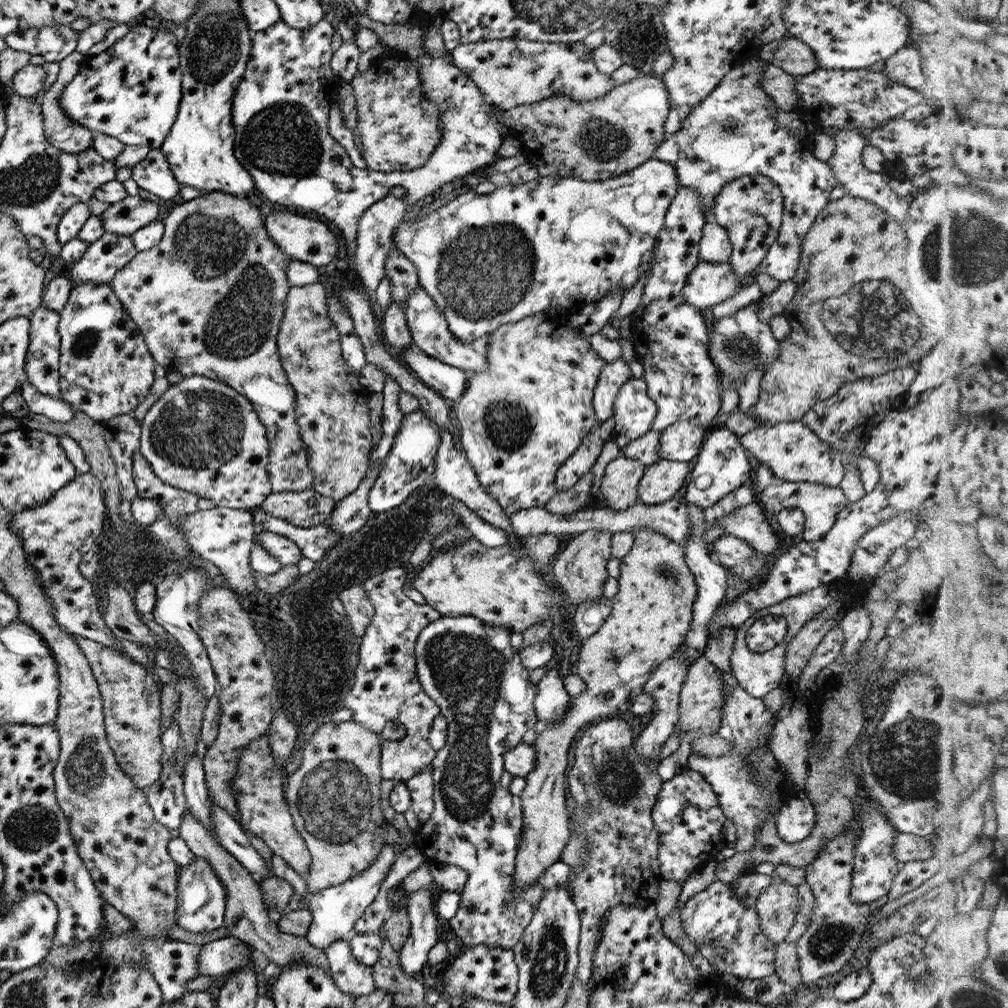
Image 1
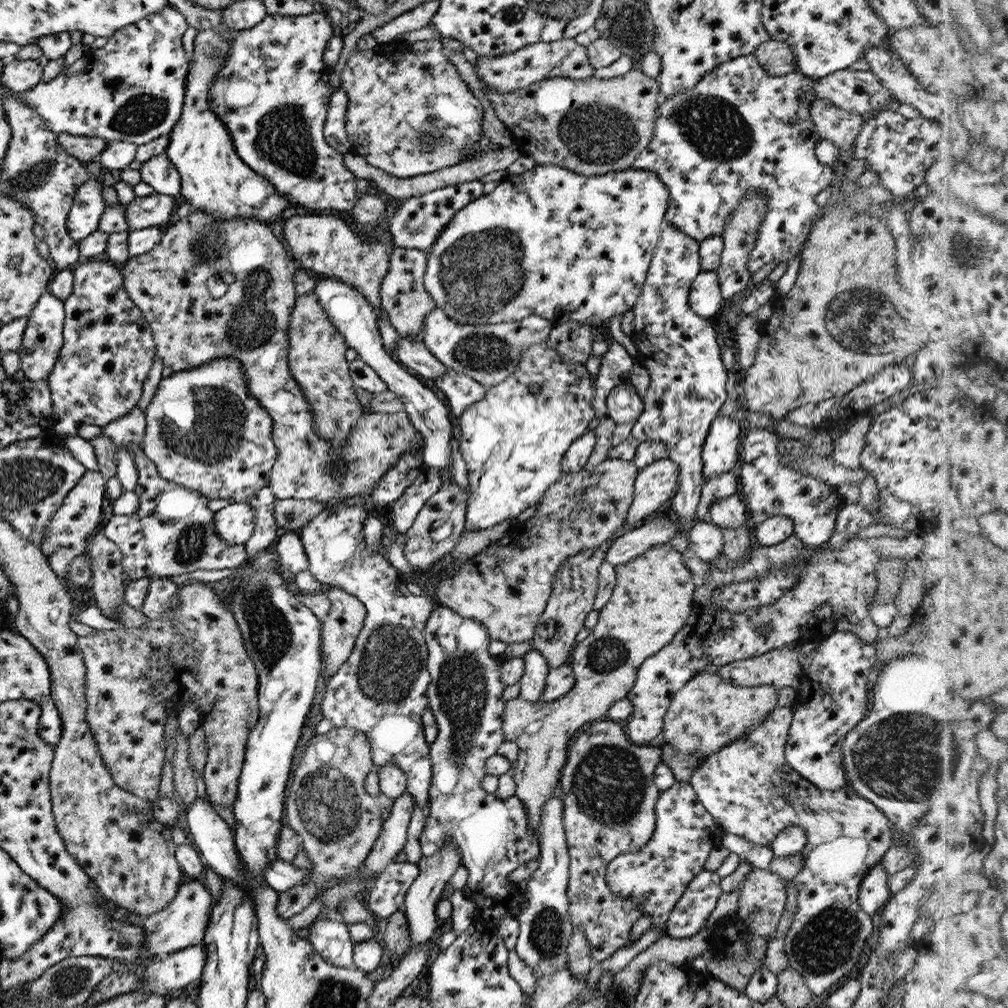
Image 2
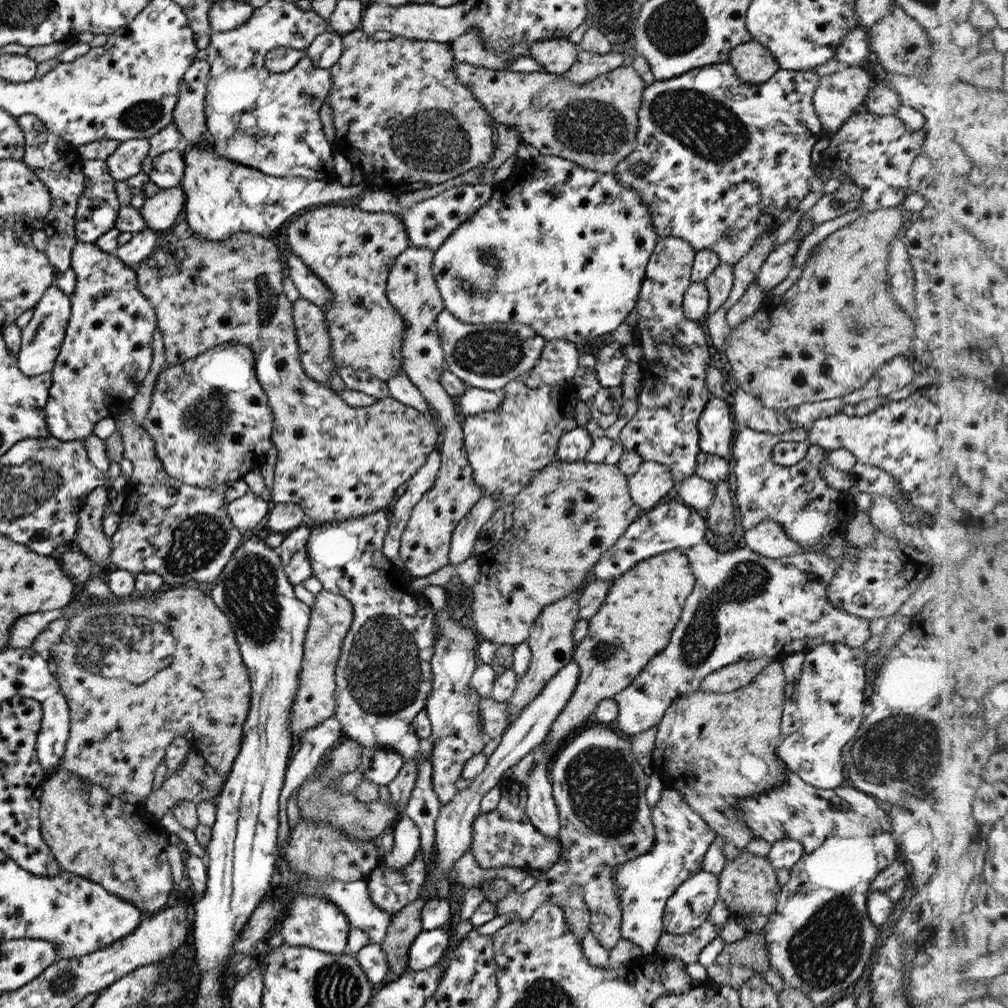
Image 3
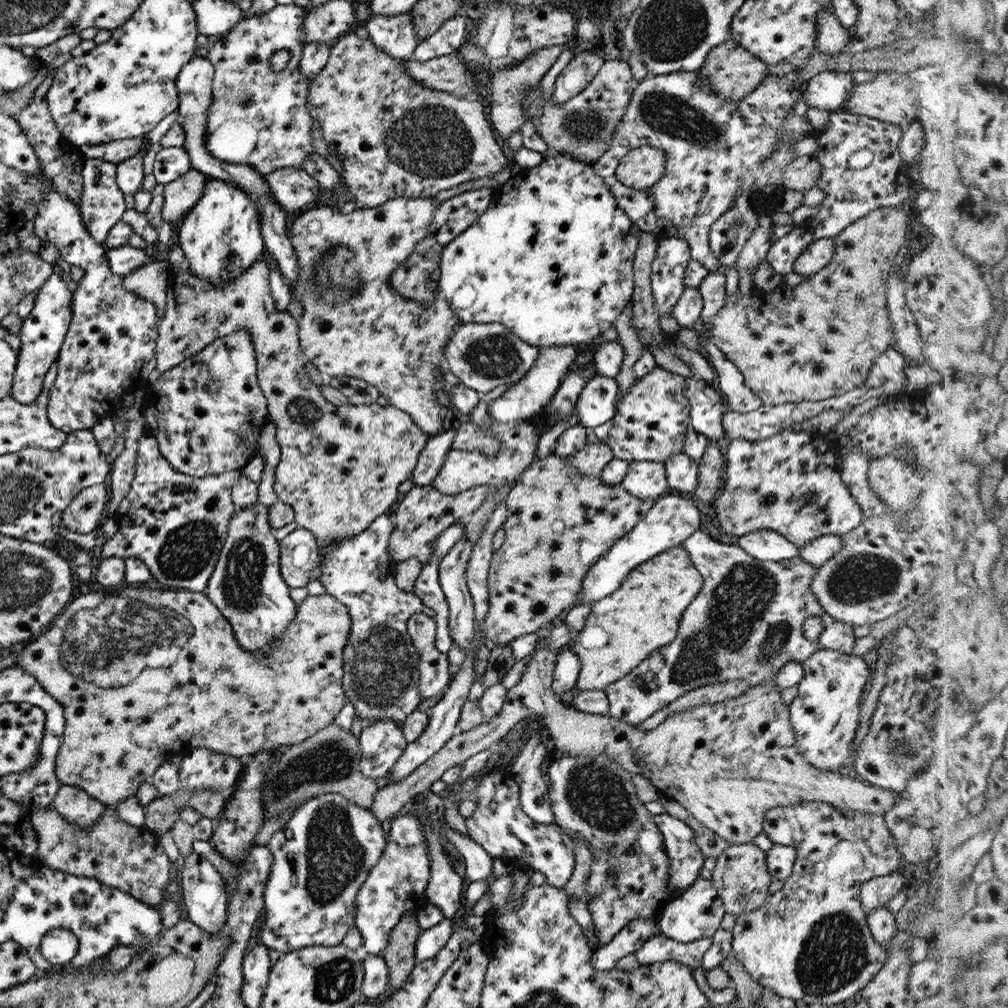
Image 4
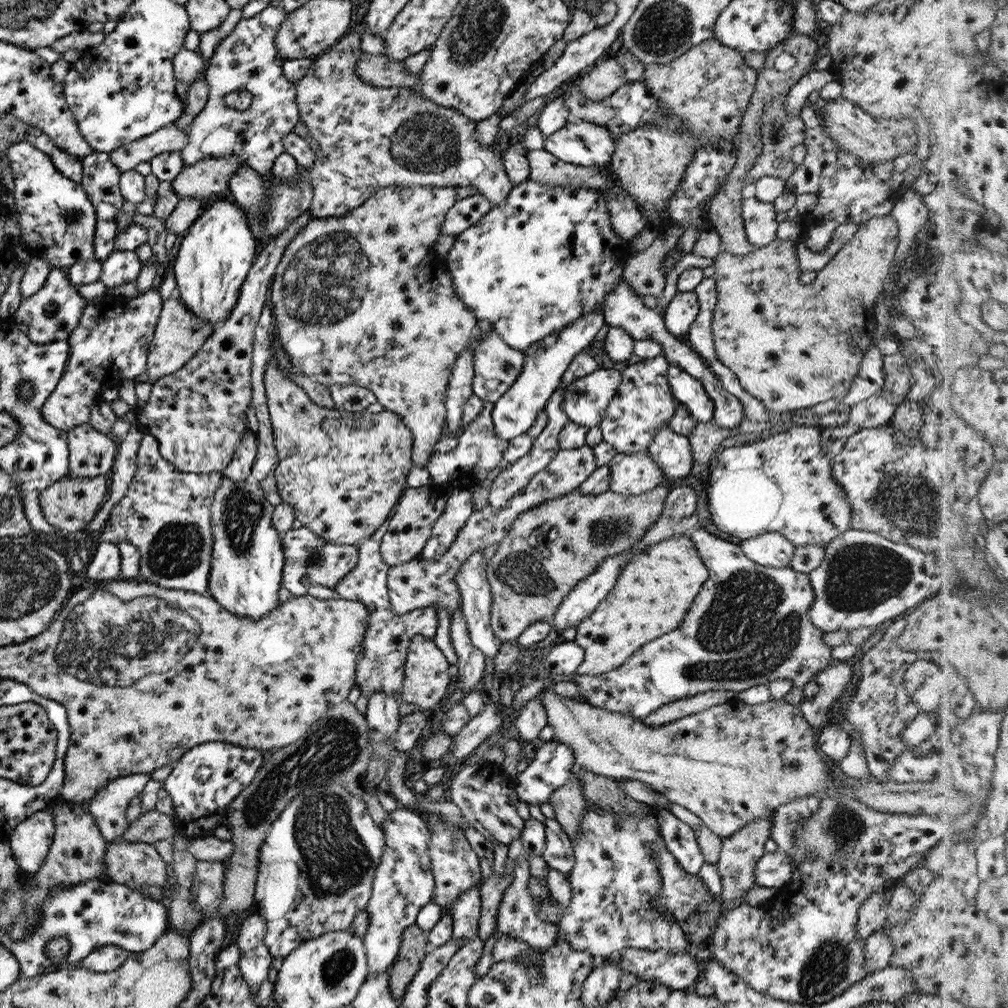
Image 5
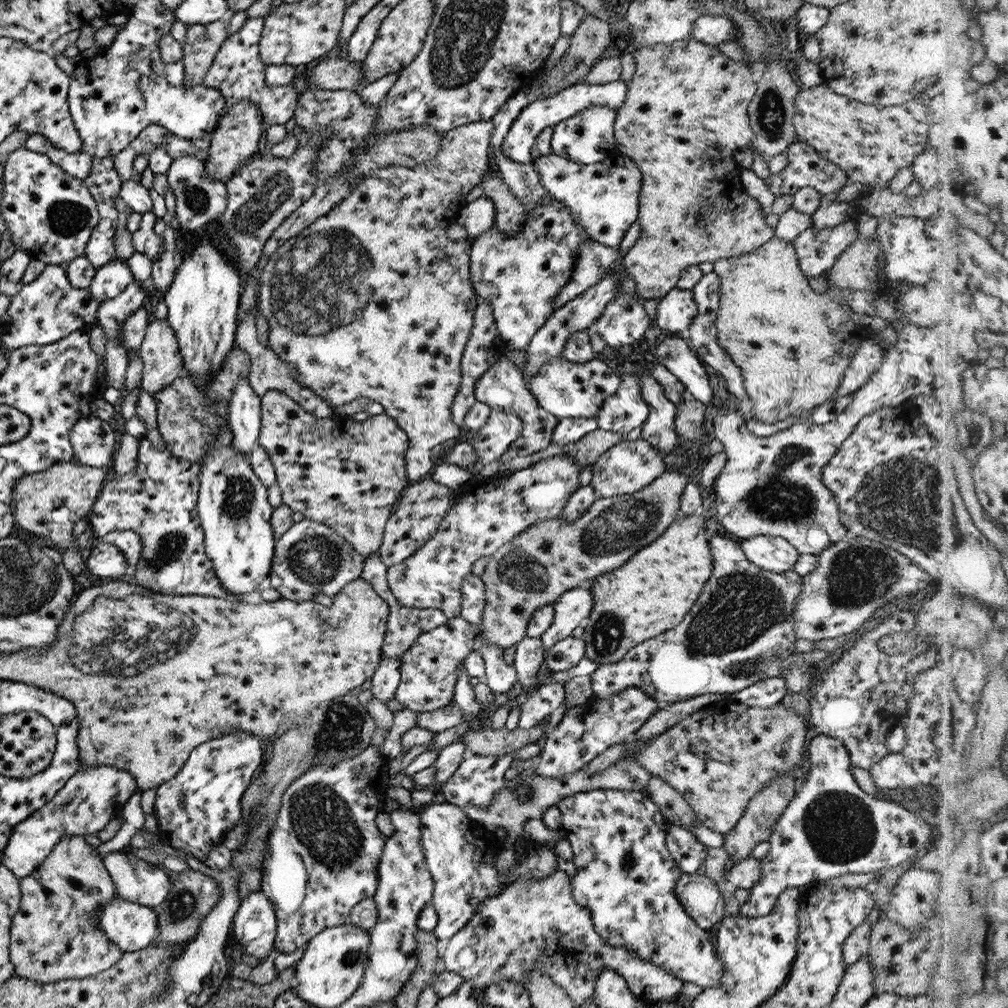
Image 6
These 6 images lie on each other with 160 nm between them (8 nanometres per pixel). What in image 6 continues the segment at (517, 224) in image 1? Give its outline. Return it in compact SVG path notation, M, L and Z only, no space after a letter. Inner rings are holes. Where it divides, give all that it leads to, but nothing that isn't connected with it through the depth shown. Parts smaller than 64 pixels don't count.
M555 199L540 202L525 212L520 231L516 235L506 237L493 226L473 238L466 238L470 241L468 267L473 293L477 301L484 300L490 304L497 332L508 350L524 349L537 329L553 314L555 297L571 274L578 246L584 238L588 238L588 232L572 212Z

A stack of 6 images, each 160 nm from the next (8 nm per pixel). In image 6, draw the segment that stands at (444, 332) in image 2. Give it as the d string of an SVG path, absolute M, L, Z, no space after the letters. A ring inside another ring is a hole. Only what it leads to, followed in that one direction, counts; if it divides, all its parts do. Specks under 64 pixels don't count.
M501 354L501 356L495 358L489 368L475 381L474 399L477 402L486 404L489 408L511 411L522 420L521 436L517 437L511 444L508 444L504 454L496 460L496 464L510 458L527 456L538 450L543 450L543 448L552 443L550 434L557 418L539 406L536 398L527 390L522 373L505 355Z

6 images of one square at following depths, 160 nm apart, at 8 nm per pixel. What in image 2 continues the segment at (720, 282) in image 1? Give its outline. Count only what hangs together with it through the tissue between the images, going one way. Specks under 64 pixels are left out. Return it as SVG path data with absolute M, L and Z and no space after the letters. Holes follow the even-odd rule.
M715 271L697 273L697 276L691 281L687 302L695 314L706 319L722 312L725 303L721 300Z

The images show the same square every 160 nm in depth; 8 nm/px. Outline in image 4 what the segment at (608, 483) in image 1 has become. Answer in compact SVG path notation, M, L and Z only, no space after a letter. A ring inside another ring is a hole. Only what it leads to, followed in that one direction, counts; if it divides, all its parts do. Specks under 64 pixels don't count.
M553 454L547 455L544 458L536 459L527 467L520 475L518 480L509 489L508 495L504 498L505 507L507 507L507 516L503 522L502 529L505 532L505 539L496 551L491 553L490 564L488 567L488 574L486 576L486 587L488 590L488 607L483 619L483 639L490 646L505 646L510 644L513 640L521 636L536 632L538 628L549 622L565 608L571 609L575 604L578 592L581 590L583 578L589 568L602 558L618 539L623 537L639 520L651 509L655 500L640 499L631 496L625 492L619 485L609 486L603 484L597 476L590 477L589 475L582 475L576 473L573 467L570 467L563 459L556 457Z

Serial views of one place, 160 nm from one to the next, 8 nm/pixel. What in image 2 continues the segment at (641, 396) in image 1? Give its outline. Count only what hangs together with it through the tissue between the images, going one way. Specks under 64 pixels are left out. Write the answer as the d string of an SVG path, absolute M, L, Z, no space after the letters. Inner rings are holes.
M628 383L617 385L606 396L607 416L616 424L635 421L642 413L642 398Z

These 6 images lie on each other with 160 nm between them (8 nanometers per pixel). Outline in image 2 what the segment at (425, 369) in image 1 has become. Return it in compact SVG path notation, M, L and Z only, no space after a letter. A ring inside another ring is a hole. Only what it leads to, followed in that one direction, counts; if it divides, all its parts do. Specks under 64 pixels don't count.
M446 369L443 371L440 377L433 380L433 386L447 398L447 406L449 406L449 410L451 410L456 417L459 416L471 403L476 403L478 400L481 400L486 389L470 376L460 375L453 369Z

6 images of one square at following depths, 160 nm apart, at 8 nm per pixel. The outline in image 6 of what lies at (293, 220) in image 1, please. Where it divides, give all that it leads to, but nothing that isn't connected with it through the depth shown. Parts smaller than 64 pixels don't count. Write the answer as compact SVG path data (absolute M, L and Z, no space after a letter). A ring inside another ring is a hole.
M490 120L462 124L453 130L440 133L441 144L433 165L416 165L412 168L389 165L374 170L327 214L316 218L307 228L302 228L295 236L278 246L263 265L258 280L257 303L254 310L261 313L267 321L269 348L278 356L279 361L284 362L291 369L295 380L320 396L333 410L357 397L370 398L378 402L384 408L383 413L390 416L407 435L408 445L404 459L406 477L410 483L425 478L434 469L435 464L429 462L432 458L430 450L459 434L458 425L453 424L451 420L450 408L460 385L460 358L470 335L477 298L470 284L468 267L470 241L447 239L445 228L454 222L458 211L465 204L465 196L473 186L478 184L481 175L488 170L487 152L489 152L491 133Z

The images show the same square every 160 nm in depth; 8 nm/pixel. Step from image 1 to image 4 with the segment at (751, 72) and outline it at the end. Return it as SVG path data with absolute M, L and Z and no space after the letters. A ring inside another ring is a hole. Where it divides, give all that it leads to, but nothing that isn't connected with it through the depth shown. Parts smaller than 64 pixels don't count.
M677 71L664 75L649 75L641 80L629 96L628 107L610 136L610 147L590 168L609 187L618 207L628 216L640 232L653 233L661 239L679 238L687 242L691 258L700 262L709 272L715 272L720 266L713 256L708 243L711 224L730 208L742 192L755 194L757 170L759 170L759 191L775 184L781 186L780 176L790 161L794 160L795 142L778 143L780 124L786 112L792 108L799 91L805 84L799 84L794 74L777 78L776 74L767 74L766 78L743 100L721 100L709 92L709 82L701 82L698 72ZM652 145L665 153L665 168L657 182L649 189L637 190L623 186L616 178L615 171L621 158L631 148Z

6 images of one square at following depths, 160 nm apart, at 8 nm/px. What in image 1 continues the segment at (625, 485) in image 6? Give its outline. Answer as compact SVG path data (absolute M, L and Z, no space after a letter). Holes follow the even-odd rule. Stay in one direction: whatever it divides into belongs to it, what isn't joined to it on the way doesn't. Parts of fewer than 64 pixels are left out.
M658 458L653 464L644 467L637 485L637 503L657 505L674 498L690 469L689 462Z

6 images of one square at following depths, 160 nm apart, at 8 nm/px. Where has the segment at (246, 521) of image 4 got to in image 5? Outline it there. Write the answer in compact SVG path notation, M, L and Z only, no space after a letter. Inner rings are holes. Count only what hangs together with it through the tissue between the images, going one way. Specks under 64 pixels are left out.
M222 475L218 489L213 491L213 498L209 505L209 524L211 524L213 544L209 560L207 594L227 612L249 620L263 618L280 603L277 599L277 592L282 581L282 548L280 535L270 524L274 506L267 503L264 498L265 495L257 481L229 480L228 476Z

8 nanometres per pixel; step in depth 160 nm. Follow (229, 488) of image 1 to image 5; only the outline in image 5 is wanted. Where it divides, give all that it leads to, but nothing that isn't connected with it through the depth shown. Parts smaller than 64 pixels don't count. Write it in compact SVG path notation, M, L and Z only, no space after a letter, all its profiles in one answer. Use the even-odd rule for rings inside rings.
M306 210L271 240L260 245L253 258L251 268L249 268L241 285L237 302L233 305L229 316L226 316L226 319L214 328L214 331L206 338L199 350L189 360L186 360L181 368L150 382L150 393L147 402L136 407L135 423L143 433L149 433L157 440L161 458L169 461L177 470L195 474L221 473L229 464L234 450L239 444L243 434L242 430L248 428L245 410L250 405L252 395L250 368L254 328L262 306L267 302L272 274L279 264L284 248L289 244L293 235L296 235L297 231L304 224L307 224L310 217L310 212Z

